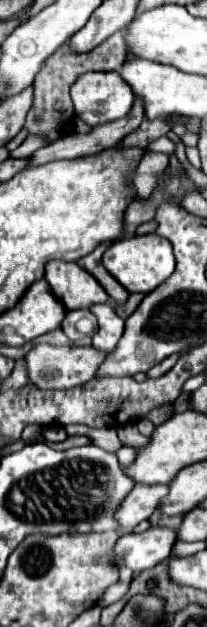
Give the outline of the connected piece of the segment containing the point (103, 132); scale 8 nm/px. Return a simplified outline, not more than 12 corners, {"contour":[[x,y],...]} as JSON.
{"contour":[[142,101],[126,117],[38,149],[32,165],[100,153],[144,119]]}

